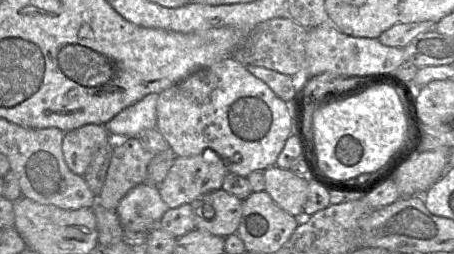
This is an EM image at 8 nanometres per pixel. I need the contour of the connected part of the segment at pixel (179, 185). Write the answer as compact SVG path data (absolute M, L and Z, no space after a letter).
M205 149L199 155L176 157L166 177L157 187L163 201L169 208L175 208L191 204L207 192L222 189L228 173L220 156L212 149Z

